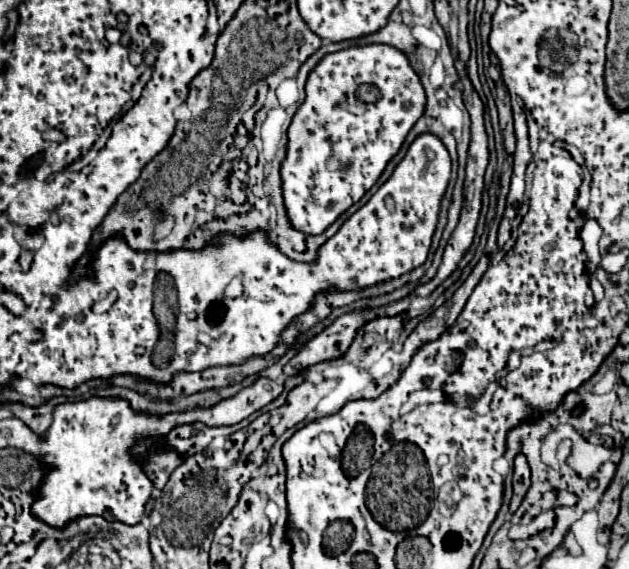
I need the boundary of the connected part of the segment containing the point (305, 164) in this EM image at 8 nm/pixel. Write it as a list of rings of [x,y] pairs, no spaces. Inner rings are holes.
[[[390,45],[352,47],[352,49],[342,49],[338,53],[326,55],[316,65],[316,69],[308,75],[306,99],[298,107],[288,127],[288,151],[286,151],[286,159],[282,161],[280,175],[282,175],[282,189],[284,189],[284,205],[286,205],[290,223],[302,233],[318,235],[330,223],[334,223],[340,213],[344,213],[350,205],[360,201],[362,195],[378,181],[386,163],[398,153],[408,131],[424,113],[424,103],[426,103],[426,95],[418,75],[410,67],[406,55]],[[362,83],[376,85],[382,93],[380,101],[376,103],[358,101],[354,93]],[[332,155],[338,157],[342,167],[328,169],[328,159]]]

